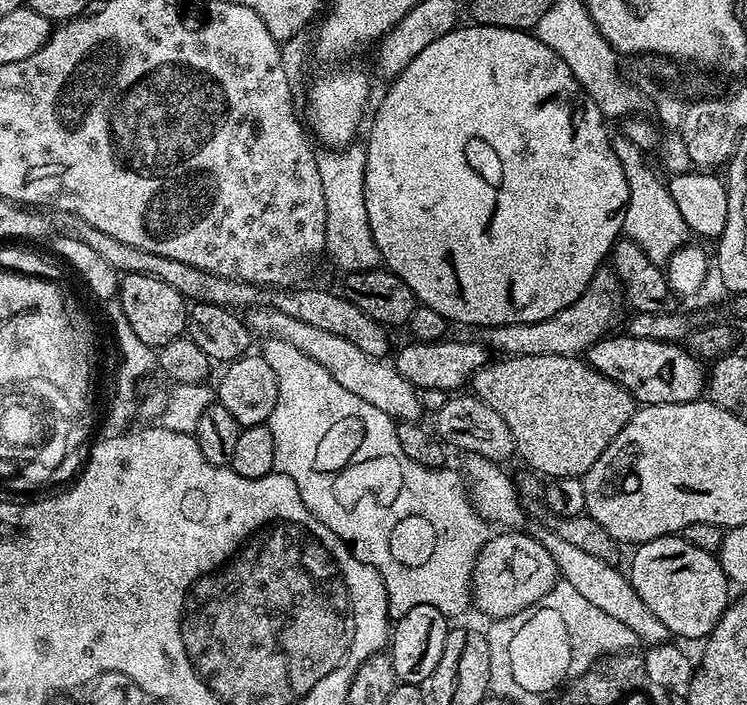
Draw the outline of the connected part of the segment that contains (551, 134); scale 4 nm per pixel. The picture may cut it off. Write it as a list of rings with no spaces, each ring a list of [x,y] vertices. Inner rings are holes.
[[[475,22],[469,23],[469,25],[469,28],[457,26],[452,31],[442,34],[442,38],[430,42],[430,46],[426,46],[426,50],[422,50],[422,54],[418,54],[418,58],[414,58],[414,62],[410,62],[410,66],[406,66],[406,70],[402,70],[402,74],[387,85],[388,93],[381,98],[380,105],[376,108],[376,117],[372,120],[372,129],[369,130],[368,142],[366,141],[365,200],[370,231],[380,251],[381,261],[386,265],[388,271],[393,272],[398,278],[402,278],[402,282],[406,282],[406,286],[410,286],[410,290],[416,295],[417,301],[423,307],[438,310],[438,314],[442,314],[445,320],[453,325],[476,324],[475,326],[480,328],[493,328],[499,324],[542,322],[542,318],[550,318],[550,314],[558,314],[558,310],[566,310],[566,306],[578,302],[578,298],[582,298],[582,294],[590,286],[594,274],[601,271],[603,264],[600,263],[603,260],[605,263],[609,259],[612,248],[616,241],[621,239],[624,231],[623,220],[626,218],[628,182],[626,175],[623,174],[622,164],[618,162],[617,155],[611,149],[612,137],[610,129],[608,130],[607,126],[604,125],[607,123],[602,110],[598,110],[592,95],[580,85],[578,78],[574,78],[570,66],[566,66],[566,62],[561,56],[554,54],[554,50],[550,50],[550,46],[543,44],[531,31]]]

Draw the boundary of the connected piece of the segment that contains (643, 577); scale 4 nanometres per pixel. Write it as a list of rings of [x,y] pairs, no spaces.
[[[680,534],[647,540],[639,545],[635,552],[636,557],[632,560],[633,568],[630,576],[638,594],[643,596],[646,606],[650,606],[650,610],[654,610],[658,618],[662,618],[662,622],[673,637],[685,636],[688,640],[703,641],[712,633],[714,626],[720,621],[730,603],[730,595],[728,596],[730,581],[728,575],[722,570],[719,559],[705,548],[691,544]]]

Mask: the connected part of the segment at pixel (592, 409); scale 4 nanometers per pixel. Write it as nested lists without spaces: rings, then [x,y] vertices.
[[[509,356],[497,360],[500,360],[497,364],[489,362],[473,374],[471,391],[502,414],[506,426],[510,426],[510,434],[514,434],[519,459],[524,459],[532,467],[529,469],[541,477],[583,477],[598,462],[602,450],[618,438],[638,407],[621,384],[591,368],[587,359],[580,356]]]

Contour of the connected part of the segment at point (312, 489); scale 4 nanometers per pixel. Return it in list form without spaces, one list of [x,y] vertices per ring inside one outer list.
[[[265,339],[262,355],[266,362],[270,362],[270,370],[274,370],[274,378],[278,378],[278,402],[272,411],[272,417],[268,419],[268,429],[274,434],[274,469],[279,475],[286,478],[294,478],[294,486],[298,486],[298,494],[302,494],[302,502],[322,522],[322,526],[336,535],[348,549],[362,562],[374,566],[378,574],[382,574],[382,582],[386,586],[386,598],[388,599],[388,619],[395,622],[401,620],[407,612],[414,610],[414,606],[434,606],[442,615],[455,618],[463,614],[472,604],[472,571],[476,565],[478,554],[482,546],[488,541],[490,535],[490,525],[487,520],[482,519],[476,512],[468,495],[467,483],[459,471],[456,472],[449,466],[429,468],[425,465],[414,462],[402,451],[402,446],[398,446],[398,434],[396,433],[397,421],[392,417],[382,414],[382,410],[377,410],[375,406],[370,406],[370,402],[362,402],[350,390],[342,390],[326,370],[318,362],[298,350],[297,347],[278,339]]]

